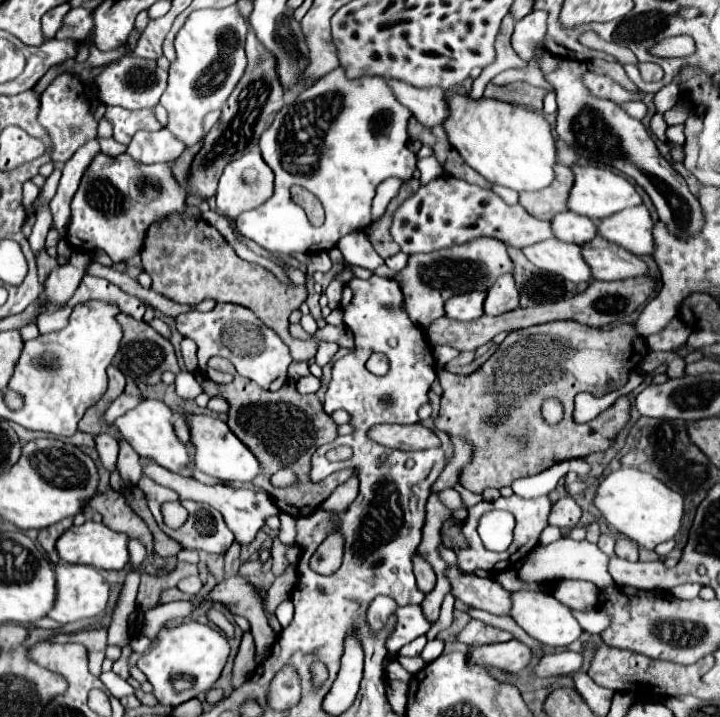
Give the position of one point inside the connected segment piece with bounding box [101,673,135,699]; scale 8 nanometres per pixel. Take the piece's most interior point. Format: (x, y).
(120, 688)

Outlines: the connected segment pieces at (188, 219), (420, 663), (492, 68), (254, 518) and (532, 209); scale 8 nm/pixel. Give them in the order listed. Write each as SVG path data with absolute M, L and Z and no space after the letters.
M187 205L187 215L167 215L167 219L159 219L155 227L149 227L147 239L141 251L143 269L151 277L151 289L163 297L185 297L187 305L199 305L203 299L215 299L217 303L231 301L243 307L249 307L263 323L279 333L279 337L291 349L293 361L311 361L314 359L318 343L330 341L339 347L351 349L353 335L345 327L327 325L318 329L309 341L293 339L287 331L289 313L306 300L308 296L305 285L285 285L271 271L257 263L243 261L235 255L229 241L203 217L199 207Z
M397 657L397 659L399 659L399 663L401 663L411 675L415 675L419 669L425 667L425 661L423 661L421 657Z
M511 13L505 15L503 23L501 23L501 29L499 29L499 35L495 39L495 61L491 65L487 65L483 69L483 73L473 81L473 89L471 89L471 97L473 99L479 99L487 87L487 83L499 75L501 71L507 71L511 67L523 67L525 61L521 61L517 57L517 53L513 51L511 47L511 35L513 35L513 25L515 25L515 19Z
M147 463L147 465L143 467L143 473L145 473L147 477L151 477L155 483L165 485L165 487L177 491L181 499L195 499L195 501L211 503L215 509L219 509L219 513L223 515L227 527L233 531L235 541L241 543L241 545L247 545L247 543L251 543L251 541L255 539L257 531L265 525L265 517L269 517L269 515L279 515L279 507L275 507L273 499L271 499L265 491L257 491L257 489L235 489L235 487L229 487L229 485L209 487L209 485L199 483L197 479L189 479L189 477L181 477L181 475L177 475L177 473L171 473L171 471L163 469L163 467L157 465L157 463Z
M555 165L555 179L549 187L539 191L519 193L519 203L527 209L529 215L551 221L555 213L567 211L567 197L573 187L573 171L565 165Z

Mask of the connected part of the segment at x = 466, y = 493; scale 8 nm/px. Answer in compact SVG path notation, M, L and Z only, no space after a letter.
M457 483L453 488L461 495L461 498L467 508L483 501L483 496L481 494L470 492L469 490L463 488L460 483Z

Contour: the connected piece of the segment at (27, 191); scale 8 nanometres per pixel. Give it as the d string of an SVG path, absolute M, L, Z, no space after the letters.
M27 181L27 183L23 185L23 205L25 205L27 217L33 215L33 201L37 199L37 195L39 195L39 187L33 185L31 181Z

